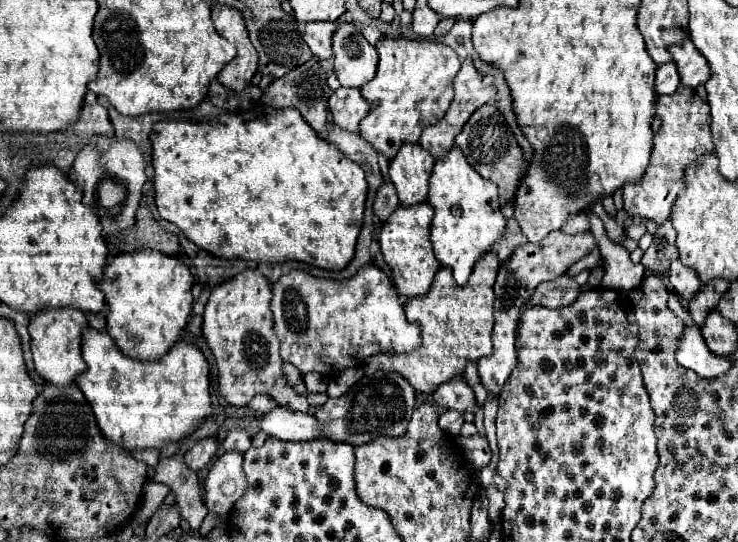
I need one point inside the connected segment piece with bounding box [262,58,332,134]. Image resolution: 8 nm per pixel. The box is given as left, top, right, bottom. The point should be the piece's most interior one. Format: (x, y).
(305, 88)

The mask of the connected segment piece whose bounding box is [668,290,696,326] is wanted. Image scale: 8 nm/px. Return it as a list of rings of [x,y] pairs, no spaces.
[[[668,290],[668,308],[684,322],[684,326],[696,326],[696,322],[694,322],[694,318],[690,316],[690,312],[688,312],[688,308],[682,304],[682,300],[672,292],[672,290]]]

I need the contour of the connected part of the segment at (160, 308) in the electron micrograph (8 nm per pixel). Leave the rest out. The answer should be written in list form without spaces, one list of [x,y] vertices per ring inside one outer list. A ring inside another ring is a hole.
[[[148,248],[114,256],[98,282],[98,288],[106,296],[108,334],[130,358],[154,360],[162,356],[180,338],[188,322],[194,302],[192,284],[194,276],[190,268],[176,256],[166,256]]]

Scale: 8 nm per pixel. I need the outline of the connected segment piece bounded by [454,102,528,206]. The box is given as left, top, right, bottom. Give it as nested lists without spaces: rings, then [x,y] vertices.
[[[484,104],[482,108],[478,108],[470,120],[464,124],[462,134],[456,136],[454,144],[458,148],[462,148],[462,152],[466,154],[466,160],[480,172],[482,178],[492,180],[498,188],[500,188],[500,204],[506,206],[508,202],[514,200],[516,190],[520,180],[524,178],[528,164],[524,160],[524,152],[518,146],[510,126],[506,124],[502,112],[496,108],[496,104]]]

